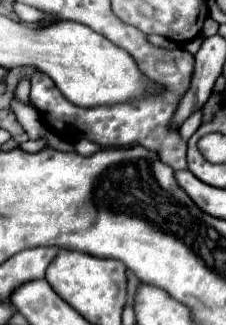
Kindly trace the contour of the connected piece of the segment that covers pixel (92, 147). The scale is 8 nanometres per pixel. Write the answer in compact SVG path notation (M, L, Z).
M81 139L74 143L74 149L84 156L90 156L100 149L100 146L86 139Z

